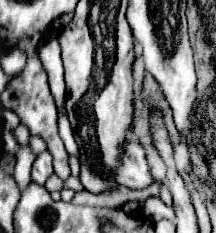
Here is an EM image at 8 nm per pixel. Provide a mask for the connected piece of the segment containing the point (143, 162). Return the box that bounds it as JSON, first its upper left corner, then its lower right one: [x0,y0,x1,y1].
[117,135,155,189]

